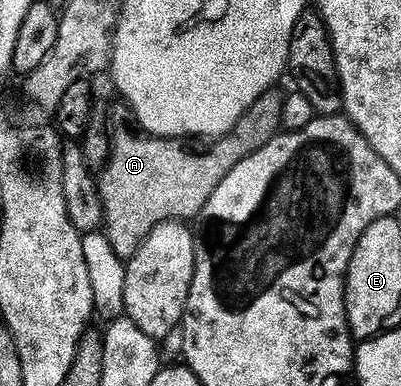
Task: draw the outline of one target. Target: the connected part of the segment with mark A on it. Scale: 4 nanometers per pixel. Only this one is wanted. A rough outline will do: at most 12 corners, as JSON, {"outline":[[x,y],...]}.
{"outline":[[264,91],[213,140],[149,135],[110,110],[102,226],[132,257],[162,221],[197,219],[282,130]]}

